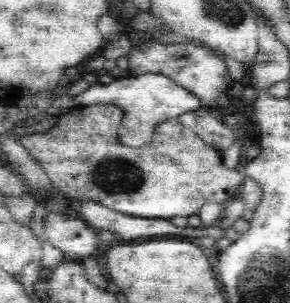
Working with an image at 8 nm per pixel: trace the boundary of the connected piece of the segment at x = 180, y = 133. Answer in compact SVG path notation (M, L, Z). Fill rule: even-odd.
M114 105L74 106L60 112L58 123L45 134L20 138L20 143L48 175L51 186L64 201L74 203L92 199L110 210L133 217L169 220L174 216L192 216L206 203L225 204L241 192L245 175L240 169L228 169L216 147L208 146L192 130L182 127L178 118L160 122L153 139L144 146L130 148L119 143L118 130L122 109Z

